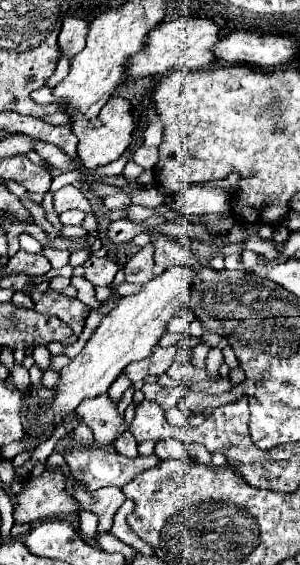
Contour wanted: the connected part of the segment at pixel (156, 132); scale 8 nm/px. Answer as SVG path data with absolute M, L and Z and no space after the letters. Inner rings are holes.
M157 116L151 118L146 131L144 132L144 144L146 146L158 147L162 142L162 123Z

